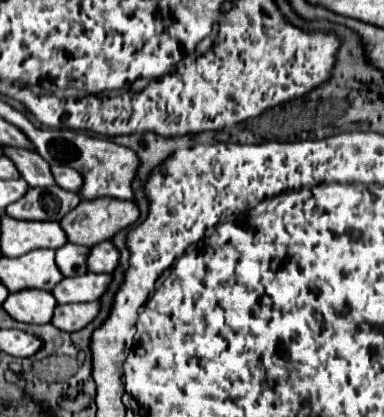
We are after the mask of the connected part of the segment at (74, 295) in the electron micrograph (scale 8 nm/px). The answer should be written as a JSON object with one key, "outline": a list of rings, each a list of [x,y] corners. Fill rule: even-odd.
{"outline":[[[85,273],[77,277],[67,277],[53,289],[57,303],[81,303],[97,301],[111,285],[111,275],[107,273]]]}

